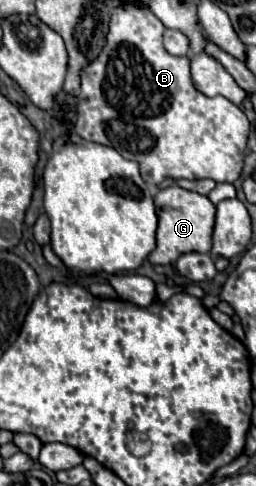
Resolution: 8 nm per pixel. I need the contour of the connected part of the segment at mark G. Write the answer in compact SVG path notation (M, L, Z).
M170 185L166 189L160 189L154 197L156 203L156 213L158 213L158 245L150 253L148 261L152 265L168 265L174 263L180 255L196 251L196 253L208 253L212 247L212 227L214 227L214 213L216 207L210 203L208 197L186 191L178 185Z

